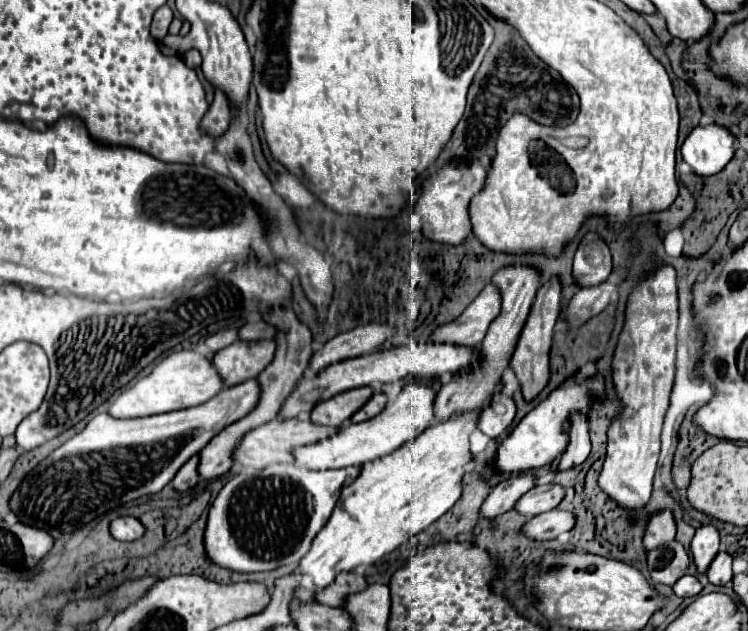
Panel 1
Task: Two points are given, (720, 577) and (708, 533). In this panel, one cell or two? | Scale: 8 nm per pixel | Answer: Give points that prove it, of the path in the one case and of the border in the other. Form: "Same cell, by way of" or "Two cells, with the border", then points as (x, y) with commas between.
Two cells, with the border (706, 574), (709, 565), (711, 565), (711, 561), (713, 561), (713, 559), (720, 553), (720, 551)

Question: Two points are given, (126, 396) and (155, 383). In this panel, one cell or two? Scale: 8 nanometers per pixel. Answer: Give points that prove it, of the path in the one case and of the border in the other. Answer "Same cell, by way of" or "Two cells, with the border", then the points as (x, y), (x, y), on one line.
Same cell, by way of (140, 390)

